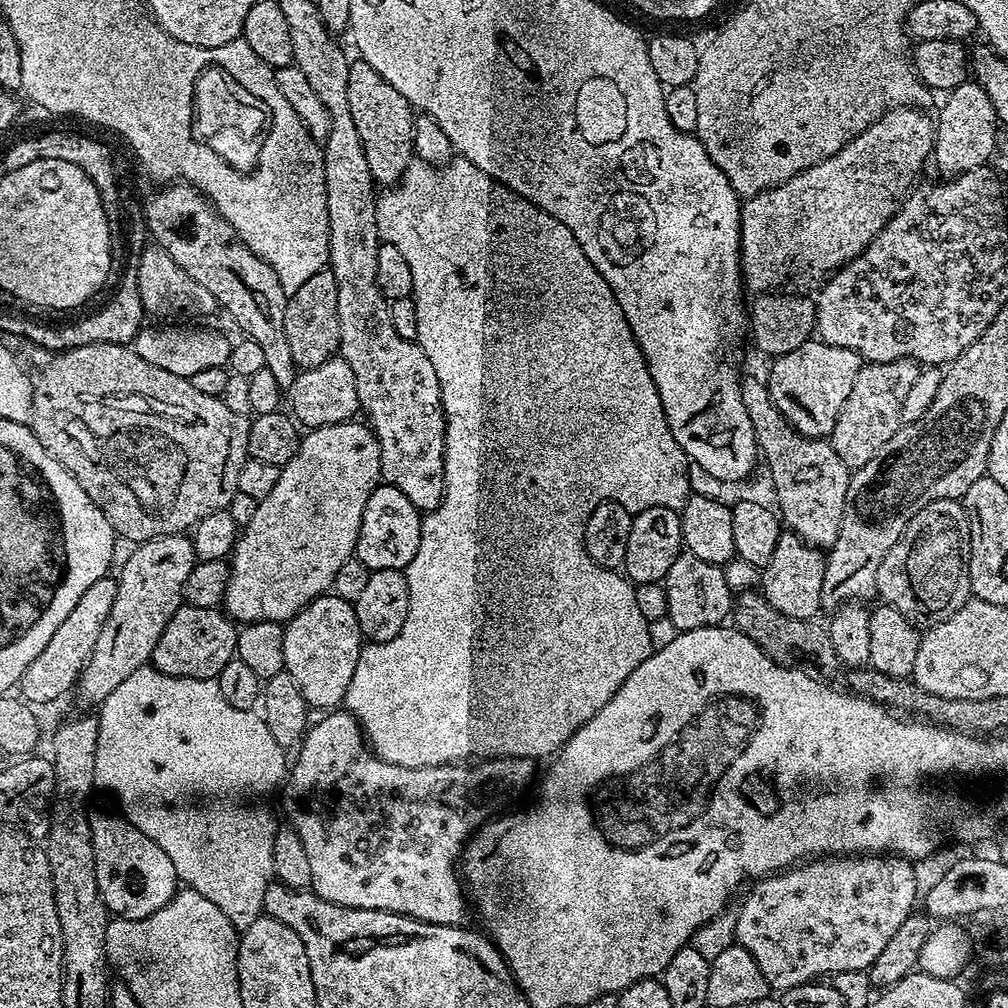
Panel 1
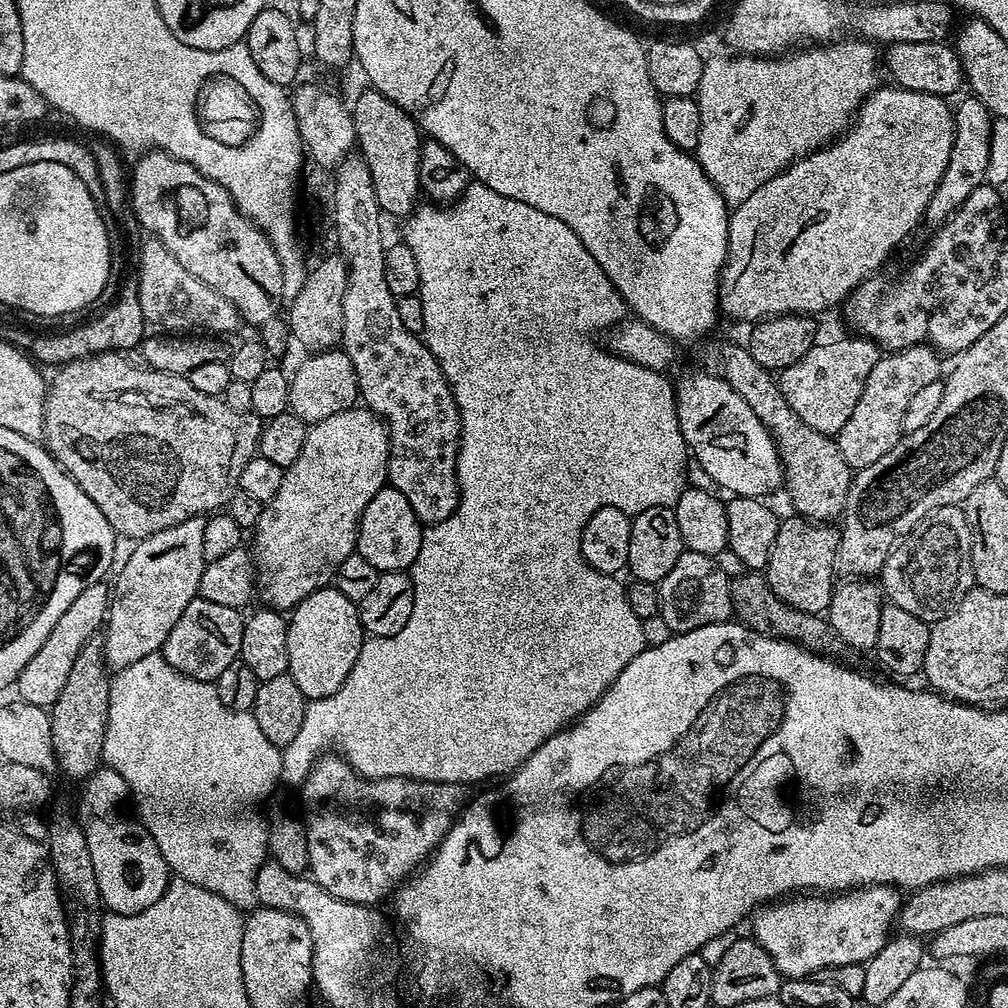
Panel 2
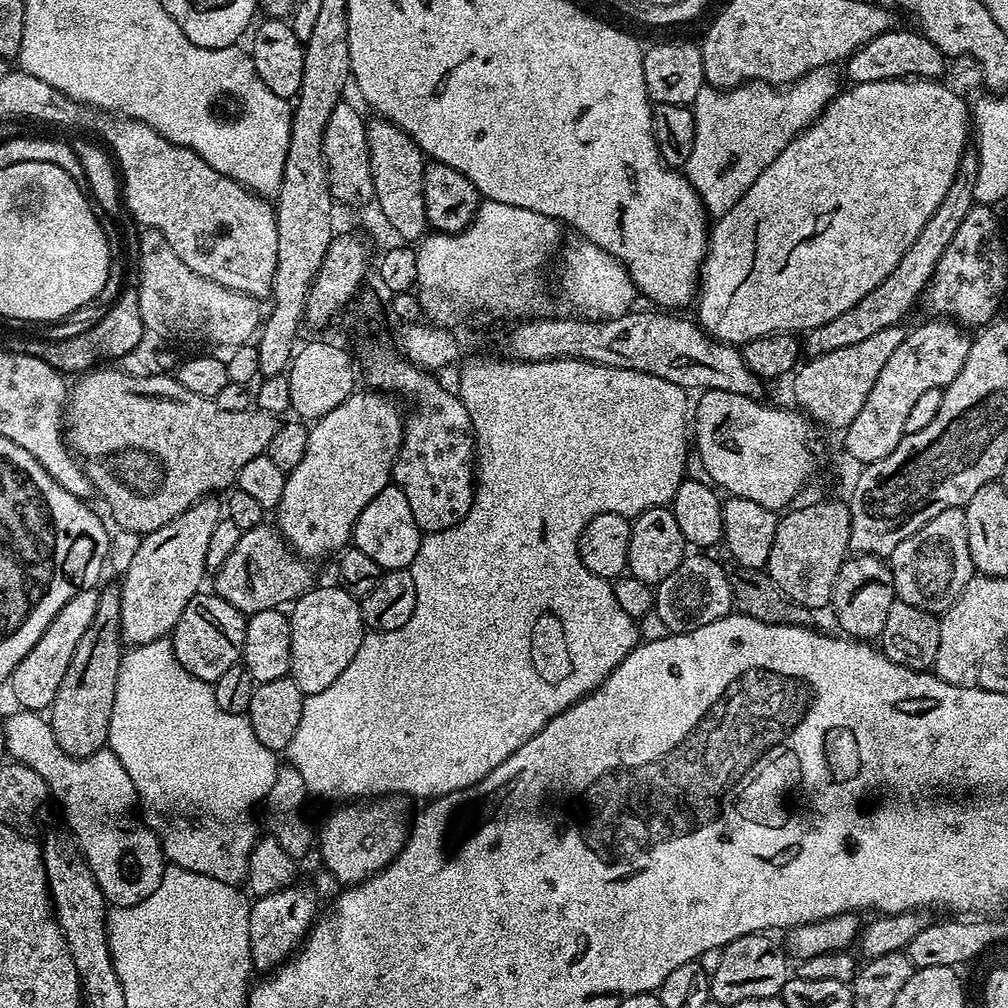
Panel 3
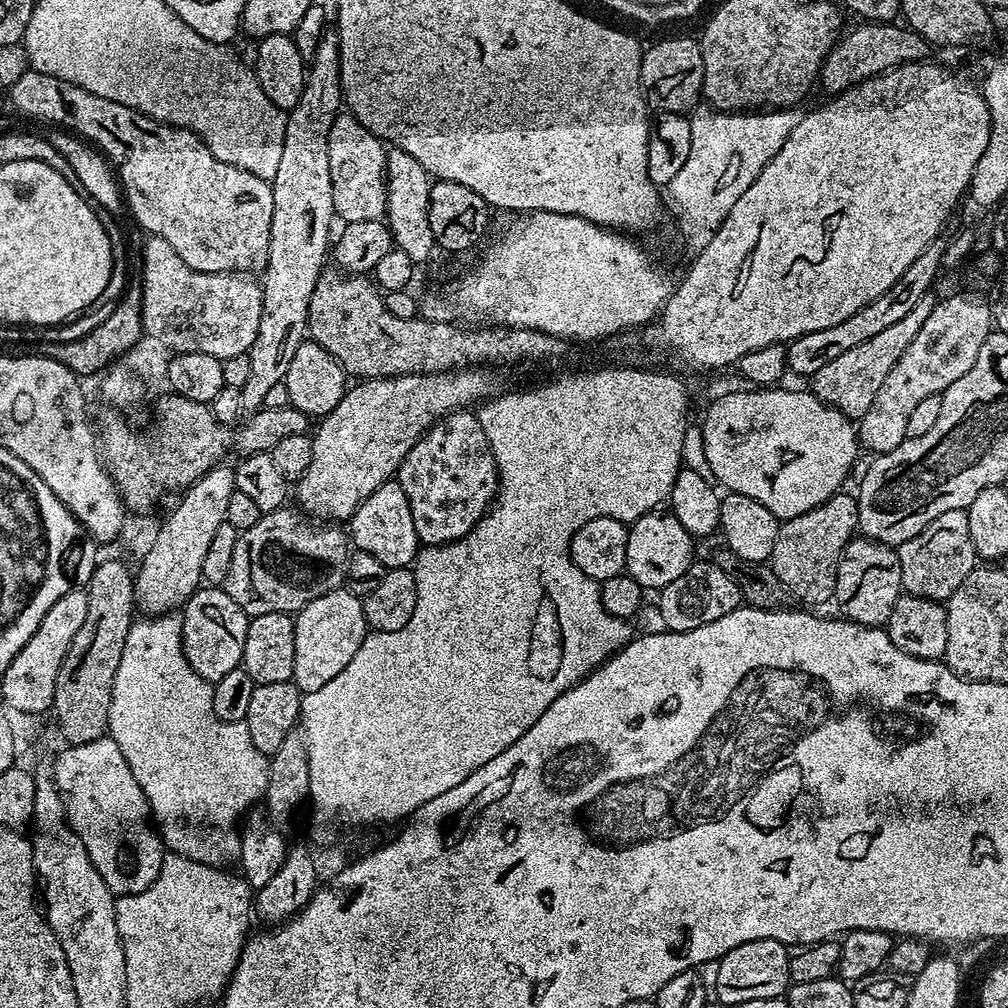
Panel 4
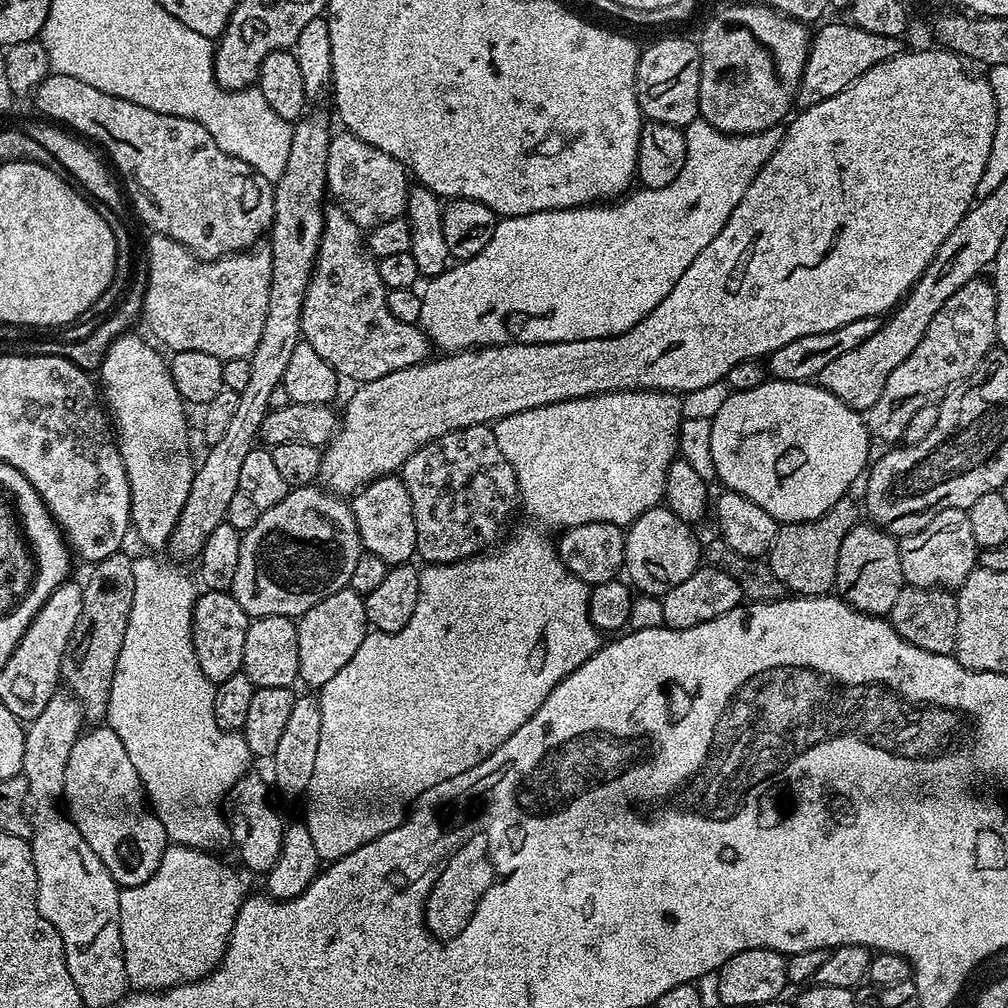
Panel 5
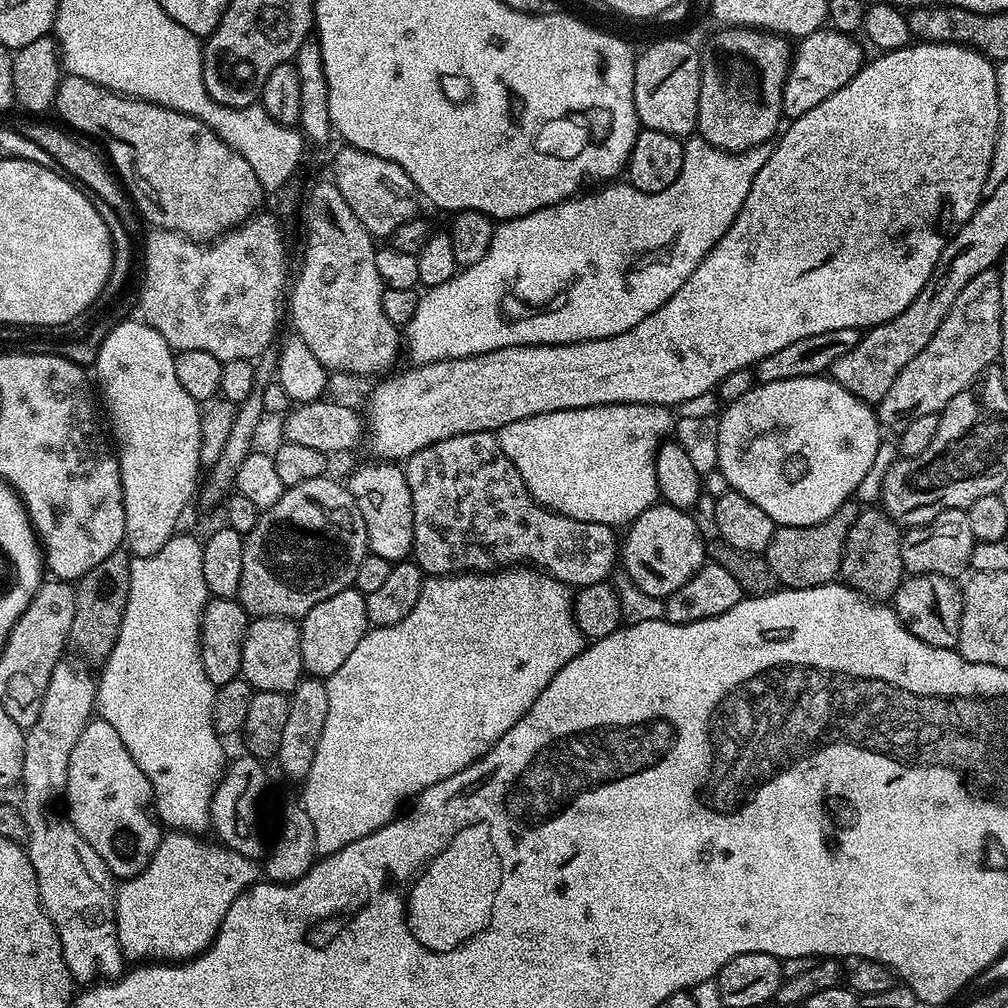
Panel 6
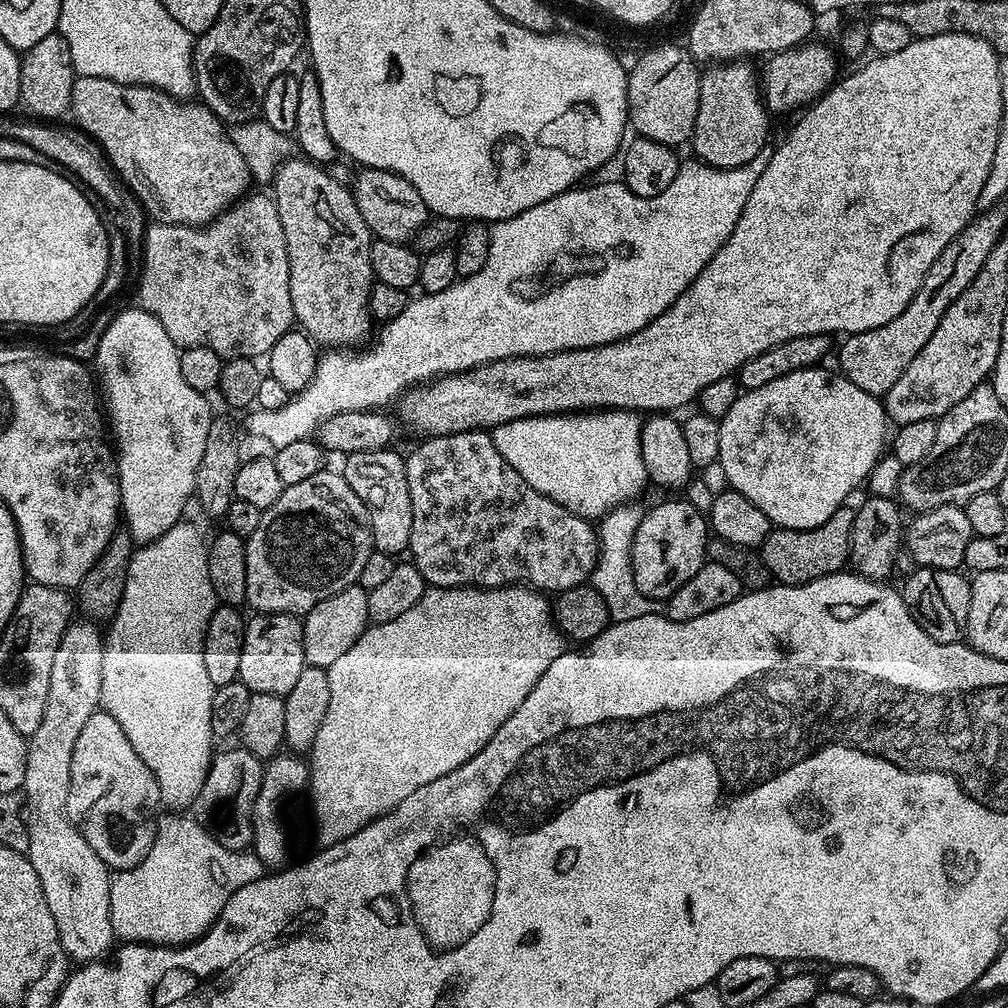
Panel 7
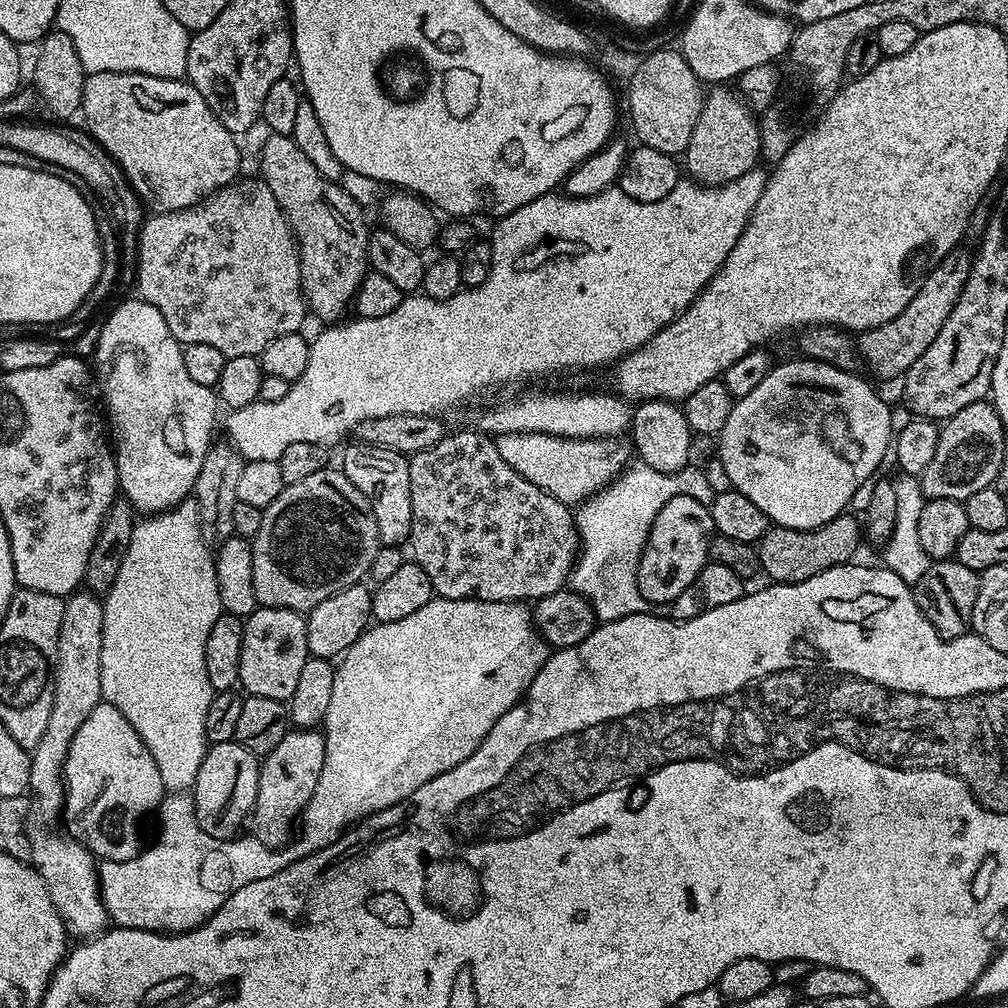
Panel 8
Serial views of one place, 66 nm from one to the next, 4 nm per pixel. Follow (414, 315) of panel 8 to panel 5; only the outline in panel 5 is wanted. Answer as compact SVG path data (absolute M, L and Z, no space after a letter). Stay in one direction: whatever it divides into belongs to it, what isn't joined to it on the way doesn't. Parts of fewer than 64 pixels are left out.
M697 118L684 129L686 162L682 162L682 170L678 170L678 178L674 178L670 186L633 191L615 202L590 204L583 208L531 212L528 216L505 216L497 219L494 234L490 242L486 242L486 250L482 250L482 254L474 254L474 258L453 263L442 275L433 276L425 283L428 285L422 288L422 314L418 327L426 333L435 347L437 344L438 347L444 348L440 350L448 354L494 344L553 344L586 338L606 338L628 332L635 324L642 322L642 318L646 318L646 314L650 314L650 310L654 310L654 306L658 306L658 302L662 302L662 298L666 298L670 290L674 290L674 282L678 282L678 278L686 274L686 266L690 266L690 262L694 262L694 258L698 258L698 254L702 254L702 250L706 250L706 246L710 246L714 238L718 238L718 230L726 226L730 214L734 214L734 206L742 202L742 194L746 194L750 182L754 182L762 166L766 166L769 158L776 153L784 133L785 129L777 126L768 128L765 132L752 132L749 136L730 136Z

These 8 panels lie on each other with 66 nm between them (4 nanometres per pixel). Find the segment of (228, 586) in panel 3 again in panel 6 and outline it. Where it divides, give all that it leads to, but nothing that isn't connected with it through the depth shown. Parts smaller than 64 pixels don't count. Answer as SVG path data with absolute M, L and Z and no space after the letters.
M322 475L318 478L310 478L310 482L301 482L300 485L293 488L285 488L282 498L278 498L278 502L274 502L274 506L263 509L258 522L254 526L254 530L250 530L244 536L242 582L240 583L240 595L238 599L249 617L287 616L289 618L302 618L310 610L314 610L314 606L318 606L318 602L326 602L326 598L330 598L342 590L353 587L355 574L358 573L358 566L362 564L364 556L369 553L368 539L366 538L366 522L362 522L362 510L358 510L356 500L348 493L347 487L341 481L339 484L336 480L328 479L327 475Z

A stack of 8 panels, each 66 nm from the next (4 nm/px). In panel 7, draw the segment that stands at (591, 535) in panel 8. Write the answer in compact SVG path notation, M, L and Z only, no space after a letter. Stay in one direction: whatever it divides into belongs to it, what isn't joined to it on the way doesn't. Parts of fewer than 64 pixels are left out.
M632 502L621 504L620 507L606 513L598 524L600 557L596 569L592 572L590 583L598 590L598 594L602 594L602 602L606 602L609 617L613 621L642 618L655 613L658 608L657 601L642 594L642 590L638 590L638 582L634 582L632 543L642 515L641 509L636 509L636 506Z

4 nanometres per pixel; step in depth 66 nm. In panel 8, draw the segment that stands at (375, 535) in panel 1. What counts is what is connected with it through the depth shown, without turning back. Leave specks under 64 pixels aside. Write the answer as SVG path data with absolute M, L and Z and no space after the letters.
M355 442L344 452L342 471L370 502L374 522L378 522L378 538L381 545L403 545L410 534L412 511L410 510L409 457L394 450L382 450L374 444Z

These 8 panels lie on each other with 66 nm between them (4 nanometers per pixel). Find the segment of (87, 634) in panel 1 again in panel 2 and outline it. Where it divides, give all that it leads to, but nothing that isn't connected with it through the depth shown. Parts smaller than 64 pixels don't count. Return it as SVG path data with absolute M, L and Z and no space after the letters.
M107 583L91 584L70 602L70 607L54 622L54 630L46 634L46 642L38 649L38 654L26 662L26 666L20 671L16 679L14 692L17 692L19 699L26 704L33 704L39 708L51 709L52 703L62 694L62 686L66 686L66 678L70 669L74 667L74 658L82 654L82 646L90 642L103 629L108 619L108 606L110 603L110 588Z

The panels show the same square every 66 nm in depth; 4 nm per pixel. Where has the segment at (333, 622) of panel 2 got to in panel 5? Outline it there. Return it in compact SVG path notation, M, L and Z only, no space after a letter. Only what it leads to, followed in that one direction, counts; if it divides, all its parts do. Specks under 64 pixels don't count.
M350 587L338 590L338 594L330 594L318 602L309 612L299 617L296 629L298 630L298 670L300 671L300 680L308 683L312 690L319 690L323 684L330 682L350 658L354 658L358 646L368 636L370 625L366 618L366 606L364 605L364 596L351 590Z

